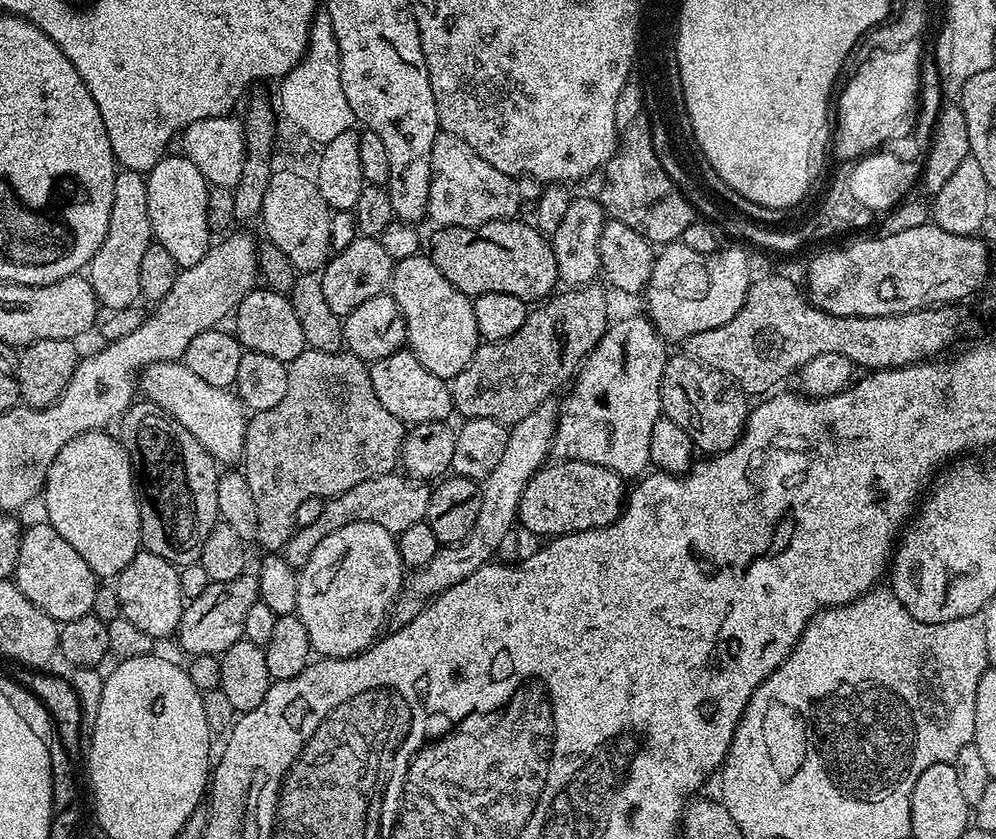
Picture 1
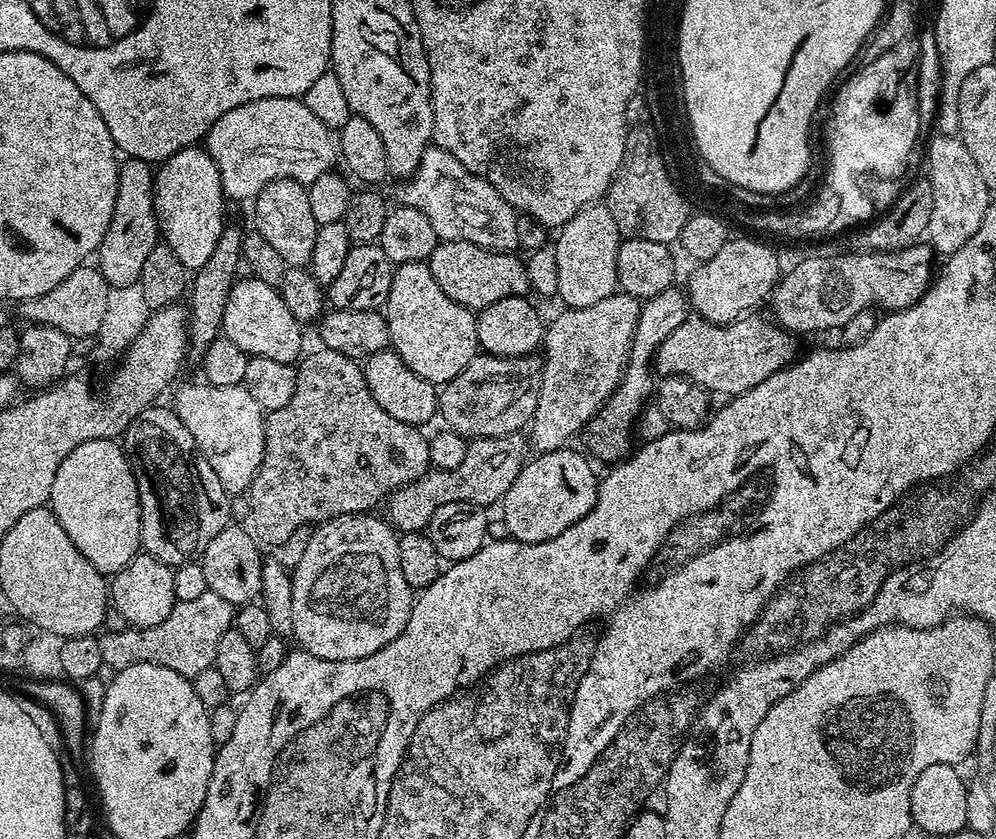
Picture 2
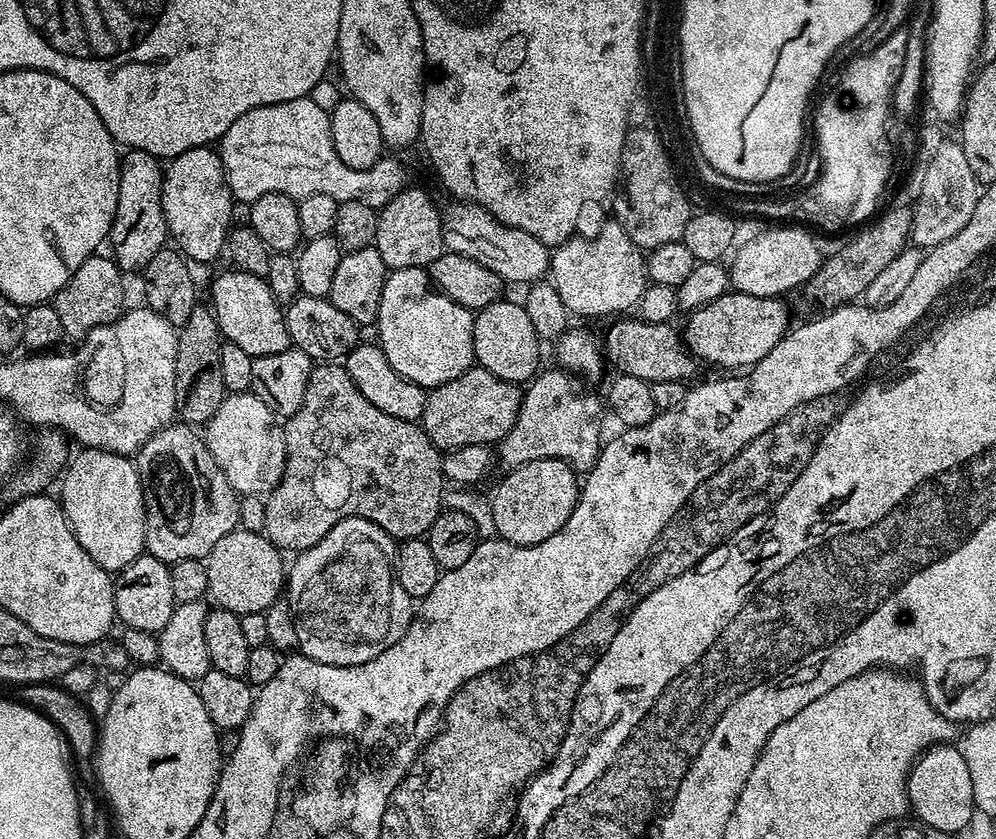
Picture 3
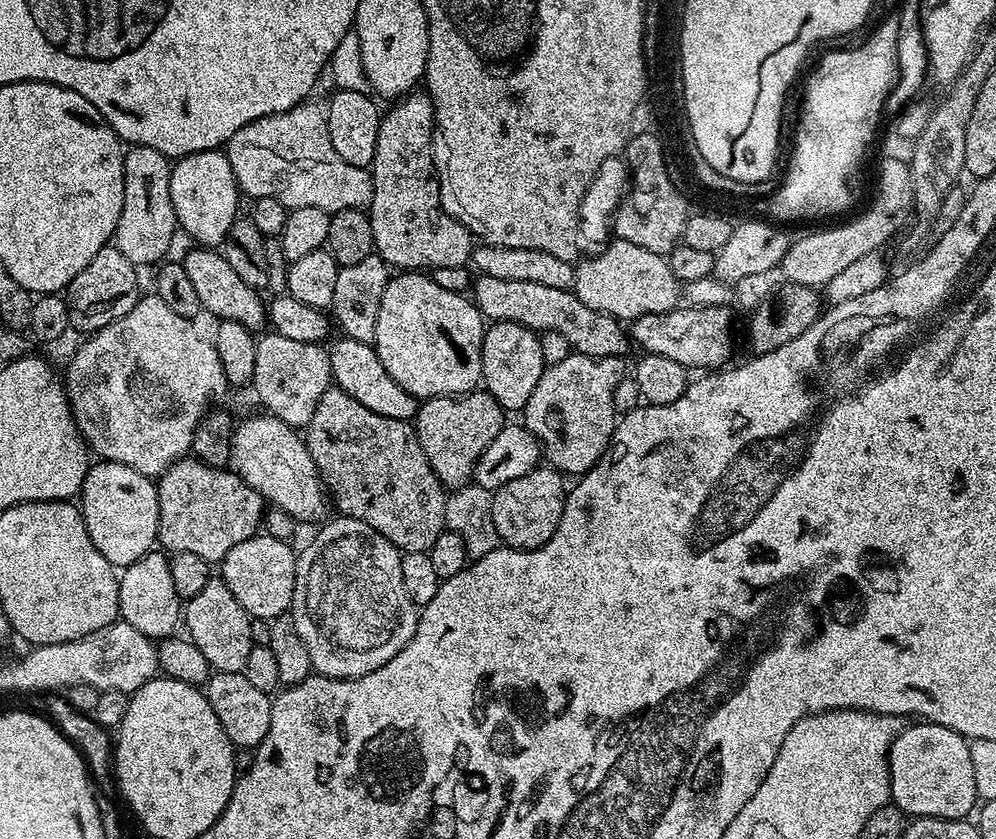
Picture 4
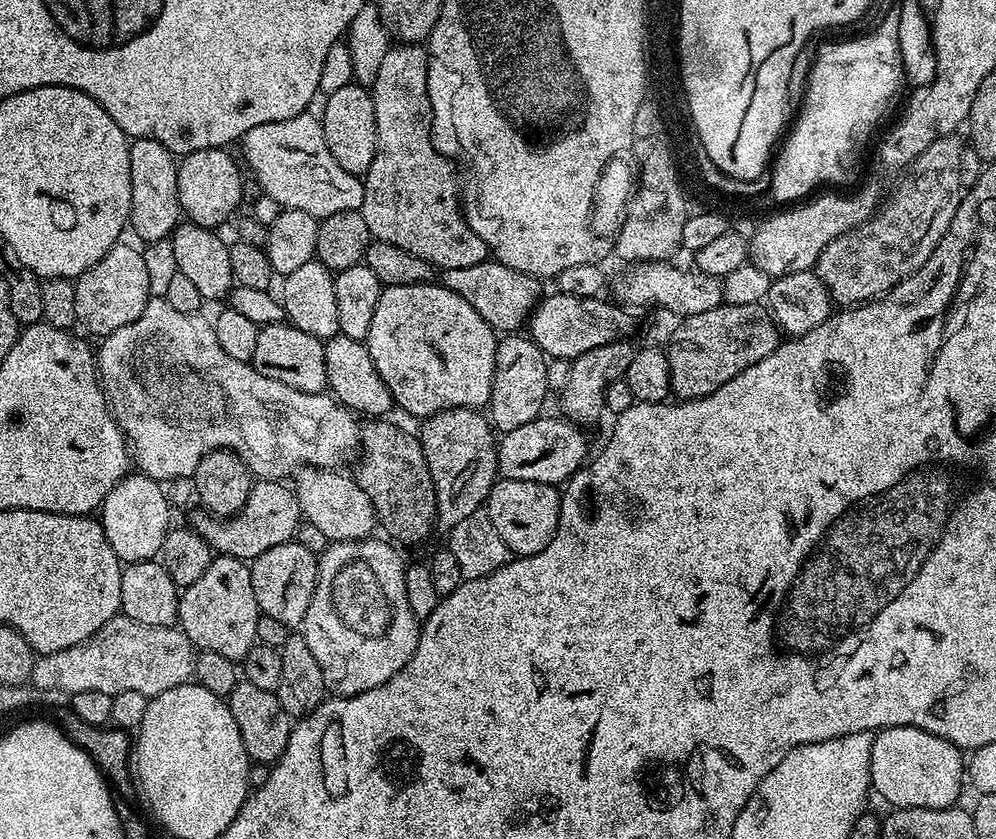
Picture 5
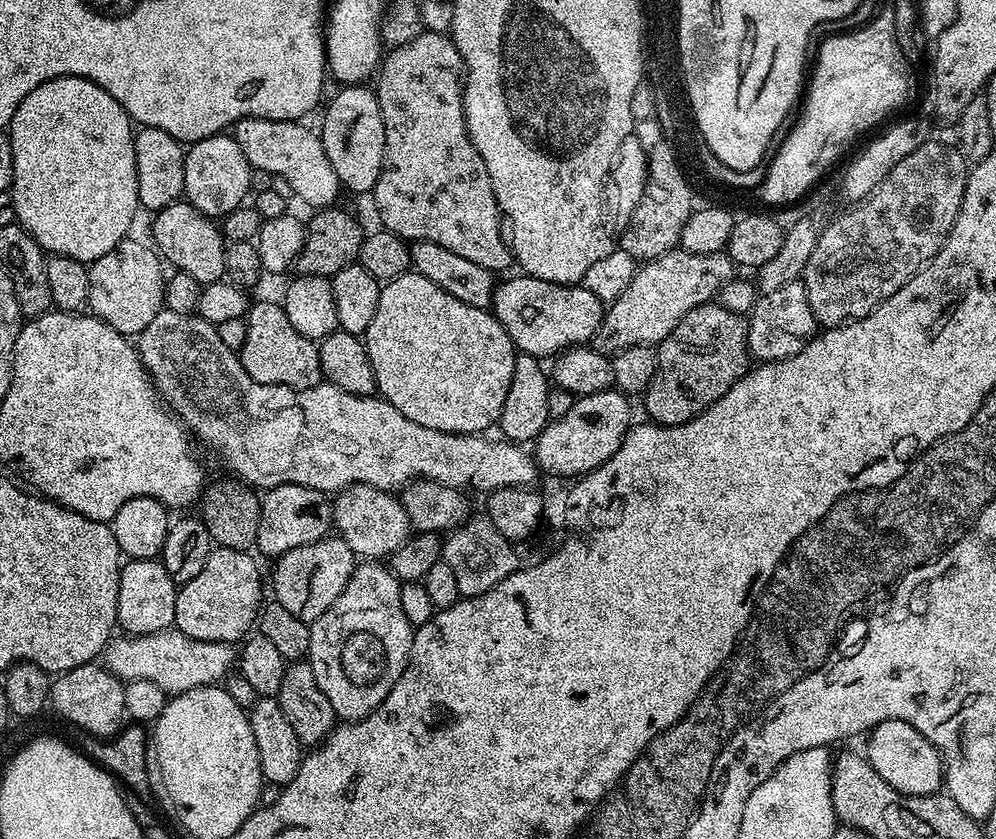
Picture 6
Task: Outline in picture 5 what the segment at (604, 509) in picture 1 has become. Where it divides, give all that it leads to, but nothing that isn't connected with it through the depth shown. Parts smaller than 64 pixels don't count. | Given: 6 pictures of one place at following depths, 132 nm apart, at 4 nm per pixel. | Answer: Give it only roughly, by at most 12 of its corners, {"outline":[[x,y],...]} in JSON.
{"outline":[[497,479],[486,509],[512,554],[558,530],[561,489]]}

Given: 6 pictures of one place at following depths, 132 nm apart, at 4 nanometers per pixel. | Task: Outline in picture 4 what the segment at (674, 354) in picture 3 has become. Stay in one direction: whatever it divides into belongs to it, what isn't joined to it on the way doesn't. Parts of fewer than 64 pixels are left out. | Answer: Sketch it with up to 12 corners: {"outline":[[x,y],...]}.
{"outline":[[480,274],[489,321],[557,332],[584,356],[624,358],[621,321],[567,288]]}

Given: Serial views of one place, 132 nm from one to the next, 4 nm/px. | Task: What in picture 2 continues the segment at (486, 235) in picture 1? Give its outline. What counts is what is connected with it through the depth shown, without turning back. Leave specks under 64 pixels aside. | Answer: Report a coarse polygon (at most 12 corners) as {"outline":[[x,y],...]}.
{"outline":[[442,240],[426,263],[463,308],[529,291],[512,252]]}

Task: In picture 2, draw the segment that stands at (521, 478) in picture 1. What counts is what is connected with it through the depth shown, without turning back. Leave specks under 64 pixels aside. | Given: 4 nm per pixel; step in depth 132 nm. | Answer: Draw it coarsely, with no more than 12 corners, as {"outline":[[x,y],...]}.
{"outline":[[615,291],[544,329],[530,433],[565,447],[616,392],[641,301]]}

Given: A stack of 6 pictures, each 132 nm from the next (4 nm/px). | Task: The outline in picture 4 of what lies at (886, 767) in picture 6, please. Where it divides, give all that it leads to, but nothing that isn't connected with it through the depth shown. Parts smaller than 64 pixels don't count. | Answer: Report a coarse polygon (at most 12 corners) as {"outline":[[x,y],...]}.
{"outline":[[912,722],[888,751],[905,817],[962,820],[978,804],[969,741]]}

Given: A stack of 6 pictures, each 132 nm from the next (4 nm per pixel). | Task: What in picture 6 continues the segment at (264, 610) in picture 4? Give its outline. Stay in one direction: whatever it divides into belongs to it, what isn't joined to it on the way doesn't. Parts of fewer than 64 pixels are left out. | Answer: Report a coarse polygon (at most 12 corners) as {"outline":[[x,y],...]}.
{"outline":[[336,534],[275,561],[275,603],[322,618],[356,553]]}

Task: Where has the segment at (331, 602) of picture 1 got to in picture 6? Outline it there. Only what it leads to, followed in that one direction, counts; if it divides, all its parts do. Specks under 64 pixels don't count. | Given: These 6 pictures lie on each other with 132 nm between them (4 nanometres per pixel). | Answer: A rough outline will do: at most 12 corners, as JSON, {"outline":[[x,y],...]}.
{"outline":[[357,563],[311,621],[306,662],[341,721],[408,664],[401,581]]}

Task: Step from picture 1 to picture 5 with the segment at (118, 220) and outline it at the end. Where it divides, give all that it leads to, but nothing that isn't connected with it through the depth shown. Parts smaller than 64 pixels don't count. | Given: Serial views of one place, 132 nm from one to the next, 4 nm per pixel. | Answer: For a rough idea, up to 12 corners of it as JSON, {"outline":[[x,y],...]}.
{"outline":[[136,138],[130,221],[137,241],[169,239],[182,213],[177,157]]}

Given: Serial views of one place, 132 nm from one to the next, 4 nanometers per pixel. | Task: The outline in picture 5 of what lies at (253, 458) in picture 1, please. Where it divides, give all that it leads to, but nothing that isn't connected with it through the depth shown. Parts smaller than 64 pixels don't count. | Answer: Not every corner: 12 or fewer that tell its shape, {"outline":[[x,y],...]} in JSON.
{"outline":[[390,421],[361,427],[354,479],[393,541],[436,526],[419,439]]}

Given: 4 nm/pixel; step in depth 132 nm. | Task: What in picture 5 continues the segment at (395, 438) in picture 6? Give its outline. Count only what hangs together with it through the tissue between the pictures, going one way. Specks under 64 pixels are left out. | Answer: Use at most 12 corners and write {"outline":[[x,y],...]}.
{"outline":[[149,299],[99,341],[143,475],[219,448],[253,477],[357,459],[327,391],[230,358],[203,315]]}

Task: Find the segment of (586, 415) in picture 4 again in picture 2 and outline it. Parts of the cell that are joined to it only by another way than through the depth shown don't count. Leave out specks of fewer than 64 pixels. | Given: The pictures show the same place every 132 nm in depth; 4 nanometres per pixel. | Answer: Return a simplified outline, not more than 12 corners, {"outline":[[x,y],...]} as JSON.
{"outline":[[519,435],[473,439],[456,468],[394,490],[386,519],[424,532],[438,506],[503,501],[524,468]]}

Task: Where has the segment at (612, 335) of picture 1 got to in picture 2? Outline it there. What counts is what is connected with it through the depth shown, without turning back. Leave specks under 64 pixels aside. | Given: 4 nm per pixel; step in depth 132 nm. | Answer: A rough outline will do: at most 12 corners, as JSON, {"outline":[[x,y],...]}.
{"outline":[[676,286],[643,301],[628,367],[586,429],[587,451],[623,461],[654,392],[658,346],[690,315]]}

